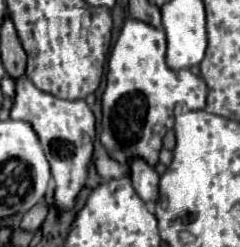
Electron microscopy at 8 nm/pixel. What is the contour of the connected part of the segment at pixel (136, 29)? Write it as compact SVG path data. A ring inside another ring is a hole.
M137 19L123 23L119 39L111 48L107 89L103 93L103 131L99 139L123 165L133 157L143 157L149 165L157 165L163 135L173 129L173 107L177 103L187 103L191 109L205 107L205 81L187 69L169 69L165 49L165 31Z

